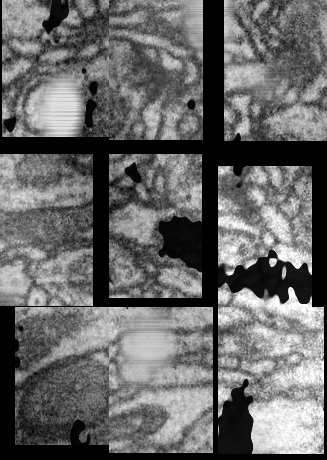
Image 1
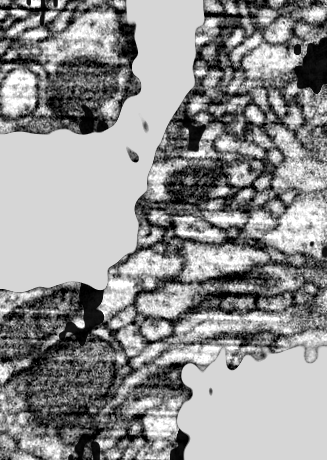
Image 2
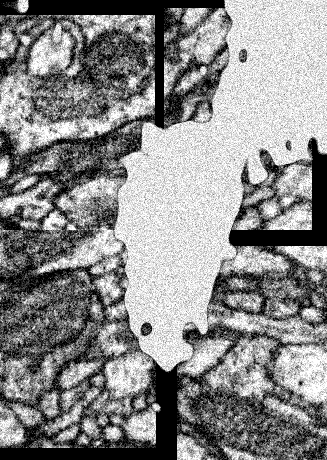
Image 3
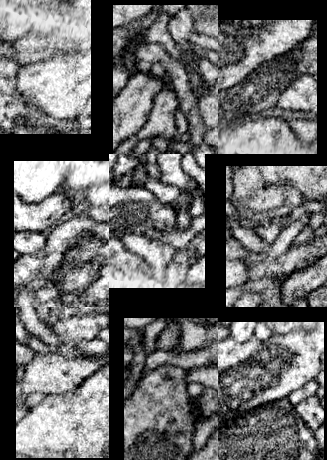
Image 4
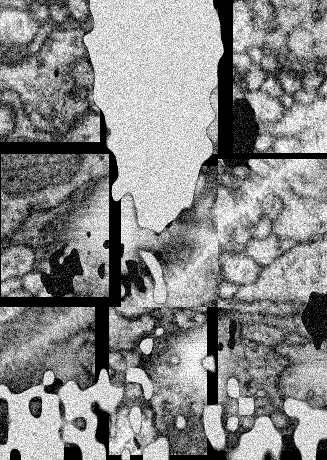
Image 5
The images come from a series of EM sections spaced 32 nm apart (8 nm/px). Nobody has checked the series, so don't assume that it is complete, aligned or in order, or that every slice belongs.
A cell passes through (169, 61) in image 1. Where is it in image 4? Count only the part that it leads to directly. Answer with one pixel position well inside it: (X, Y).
(215, 378)

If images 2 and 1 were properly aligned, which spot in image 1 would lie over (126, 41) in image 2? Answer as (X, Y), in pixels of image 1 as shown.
(139, 75)

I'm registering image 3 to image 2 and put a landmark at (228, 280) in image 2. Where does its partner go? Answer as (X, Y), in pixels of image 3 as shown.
(240, 278)

